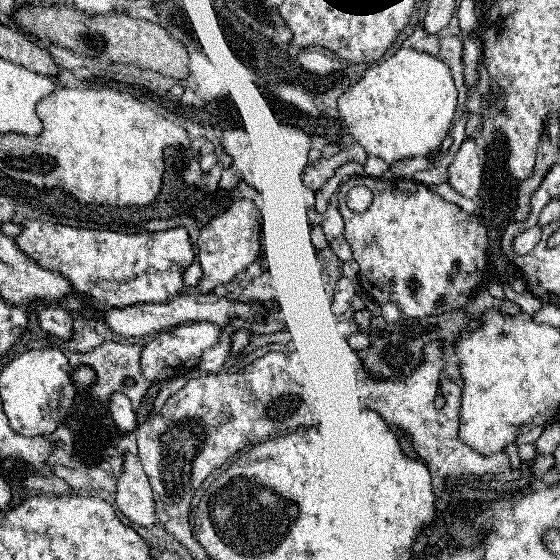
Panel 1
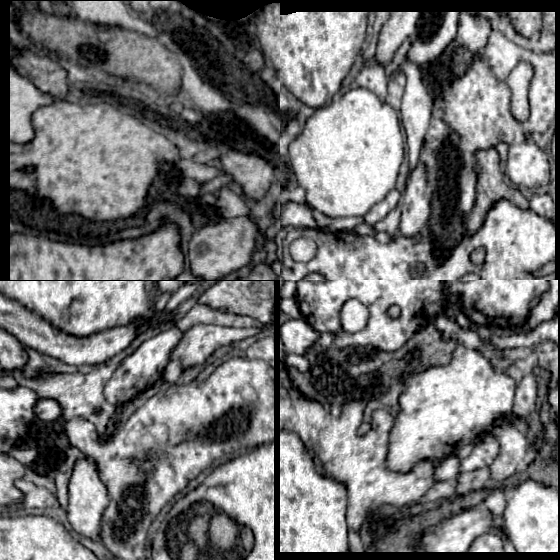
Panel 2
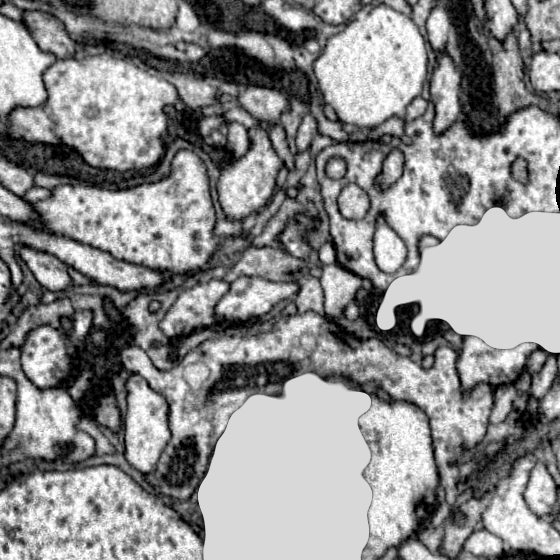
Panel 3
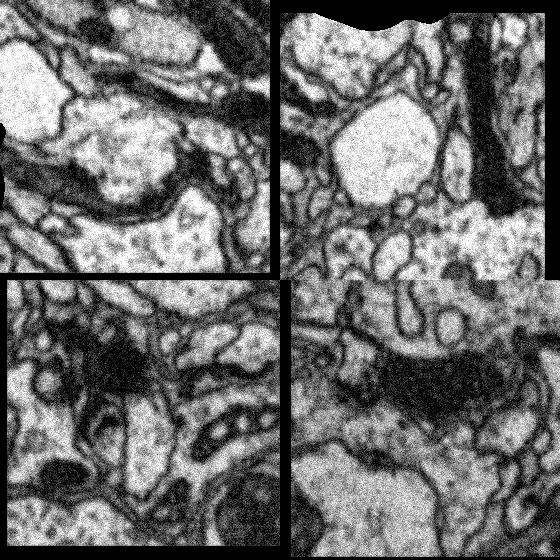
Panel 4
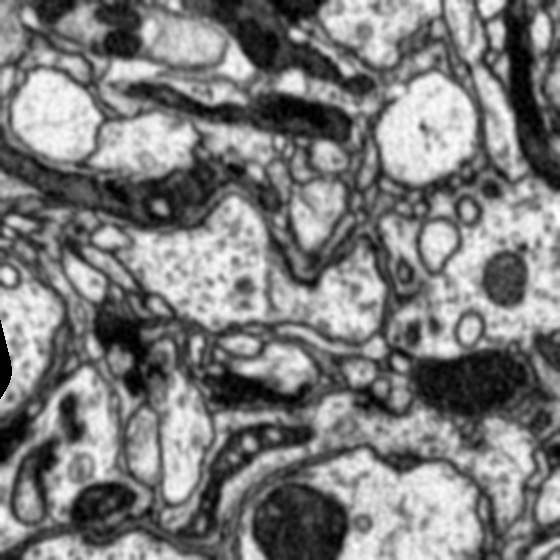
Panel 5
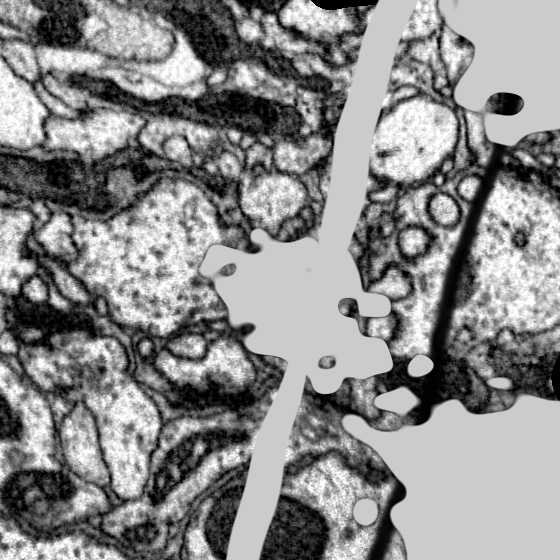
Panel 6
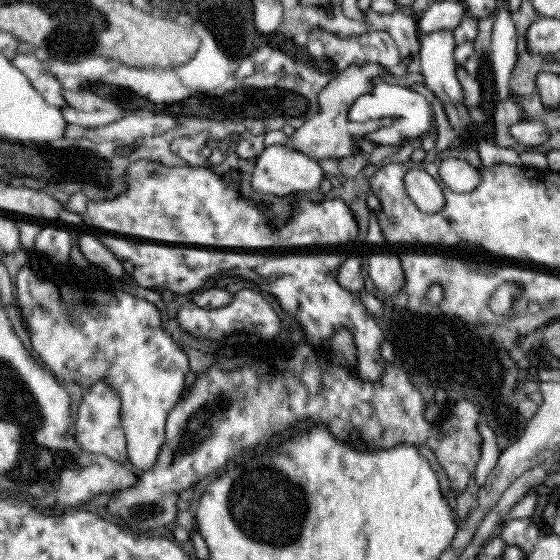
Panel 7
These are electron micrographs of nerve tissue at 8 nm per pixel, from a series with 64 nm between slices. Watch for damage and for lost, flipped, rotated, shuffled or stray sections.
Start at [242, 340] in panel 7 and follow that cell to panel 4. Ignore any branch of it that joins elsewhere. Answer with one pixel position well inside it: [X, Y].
[258, 346]

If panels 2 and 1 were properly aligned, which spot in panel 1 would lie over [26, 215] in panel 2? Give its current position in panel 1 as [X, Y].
[55, 203]

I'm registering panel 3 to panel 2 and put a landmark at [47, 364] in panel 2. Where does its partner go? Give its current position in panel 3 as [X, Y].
[96, 289]

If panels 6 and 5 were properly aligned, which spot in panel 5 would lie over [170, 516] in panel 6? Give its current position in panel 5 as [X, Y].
[220, 512]

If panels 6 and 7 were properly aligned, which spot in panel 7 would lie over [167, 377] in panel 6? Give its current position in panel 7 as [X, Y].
[197, 325]

